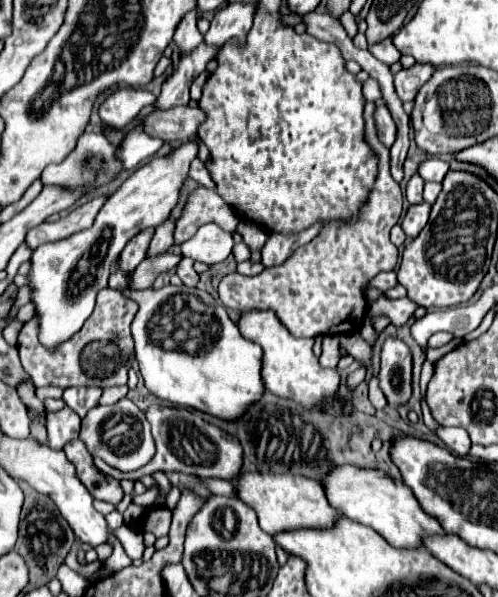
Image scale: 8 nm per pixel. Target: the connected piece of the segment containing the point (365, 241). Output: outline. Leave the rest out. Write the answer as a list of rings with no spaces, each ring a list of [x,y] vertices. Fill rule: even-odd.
[[[366,103],[366,139],[380,157],[380,171],[368,203],[360,211],[356,223],[330,223],[280,267],[264,269],[260,275],[246,277],[240,273],[226,275],[220,281],[218,293],[224,307],[244,313],[248,309],[272,309],[294,337],[344,335],[360,329],[368,301],[364,289],[380,271],[392,271],[398,263],[398,247],[390,241],[390,229],[402,215],[404,195],[400,185],[390,175],[390,151],[378,141],[374,113],[376,105]]]

